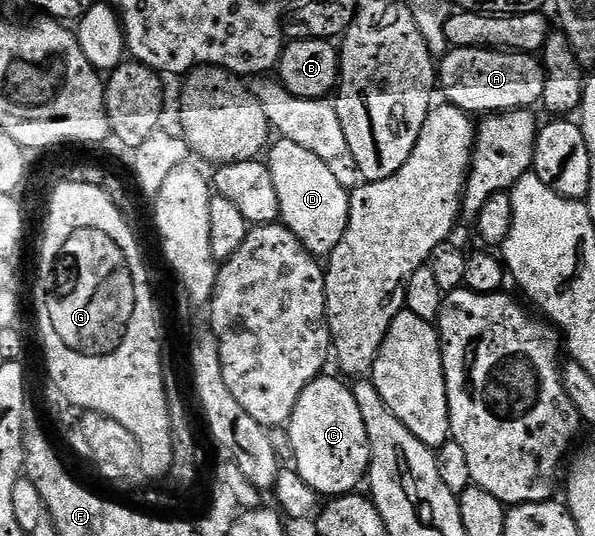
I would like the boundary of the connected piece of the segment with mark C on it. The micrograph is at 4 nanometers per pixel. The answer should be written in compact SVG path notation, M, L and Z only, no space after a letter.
M317 376L292 410L290 423L290 448L294 451L293 467L304 478L312 491L322 498L333 498L353 493L358 483L367 479L370 470L370 448L364 418L353 396L349 383L341 384L334 376Z

